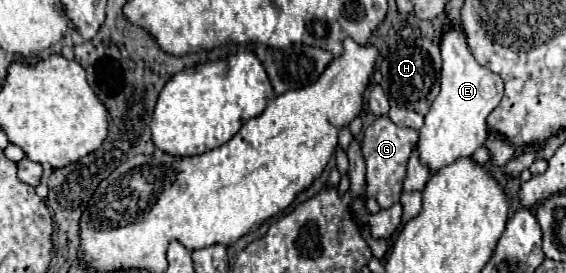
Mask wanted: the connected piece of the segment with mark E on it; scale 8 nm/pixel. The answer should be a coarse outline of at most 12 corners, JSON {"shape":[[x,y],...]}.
{"shape":[[458,26],[416,152],[436,172],[472,156],[504,96]]}

